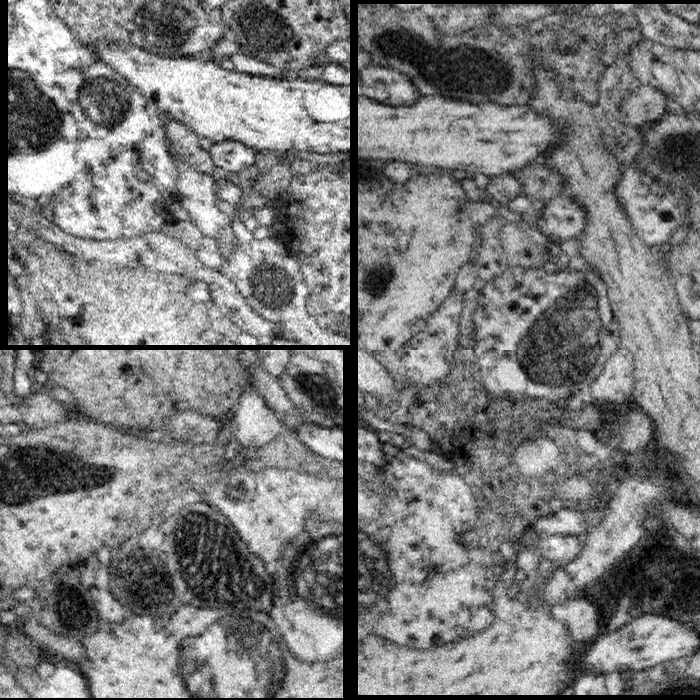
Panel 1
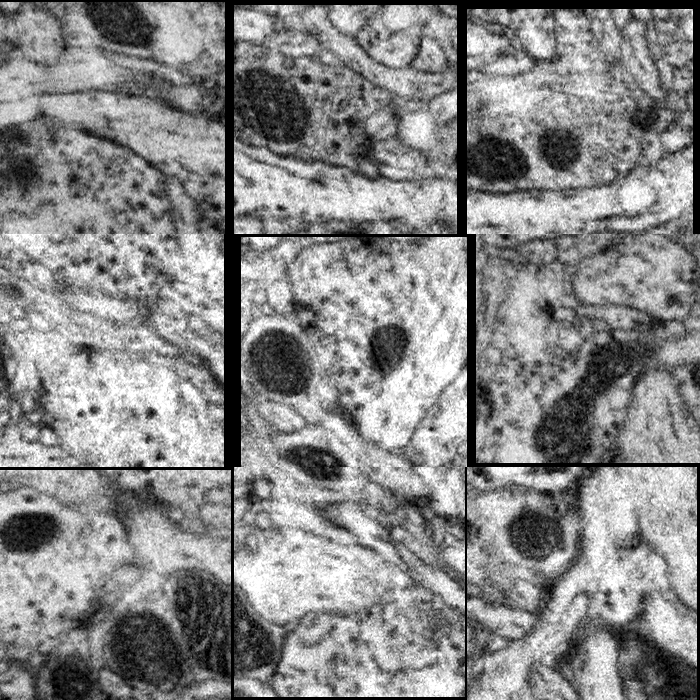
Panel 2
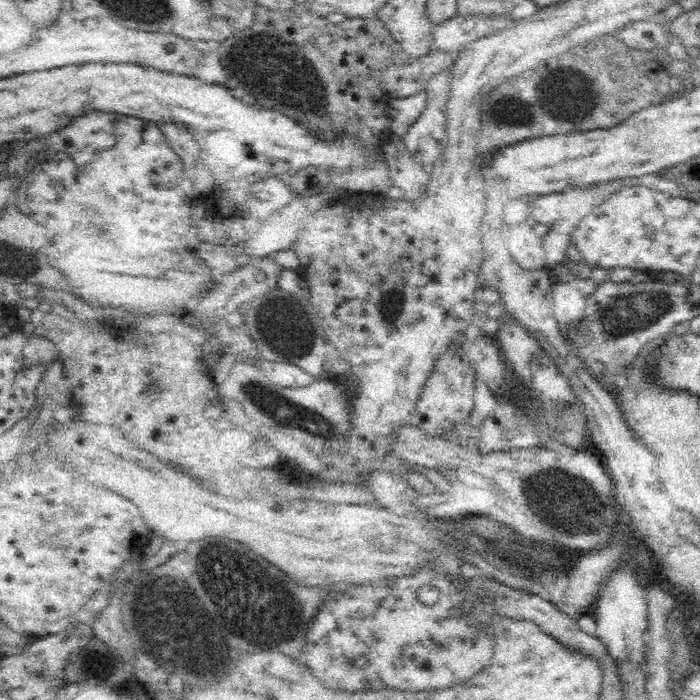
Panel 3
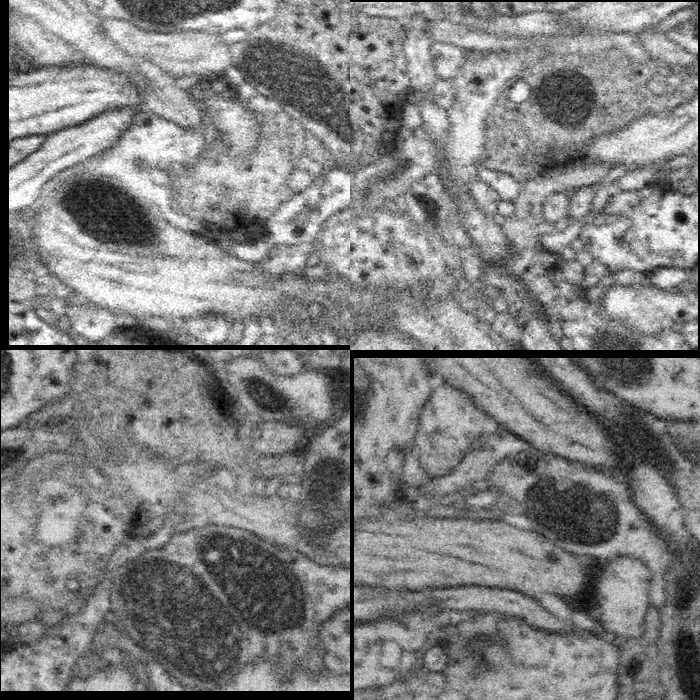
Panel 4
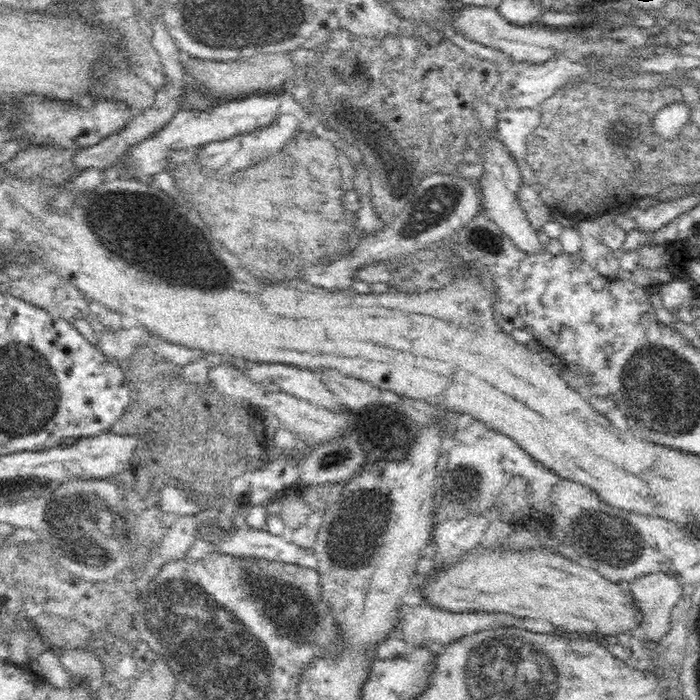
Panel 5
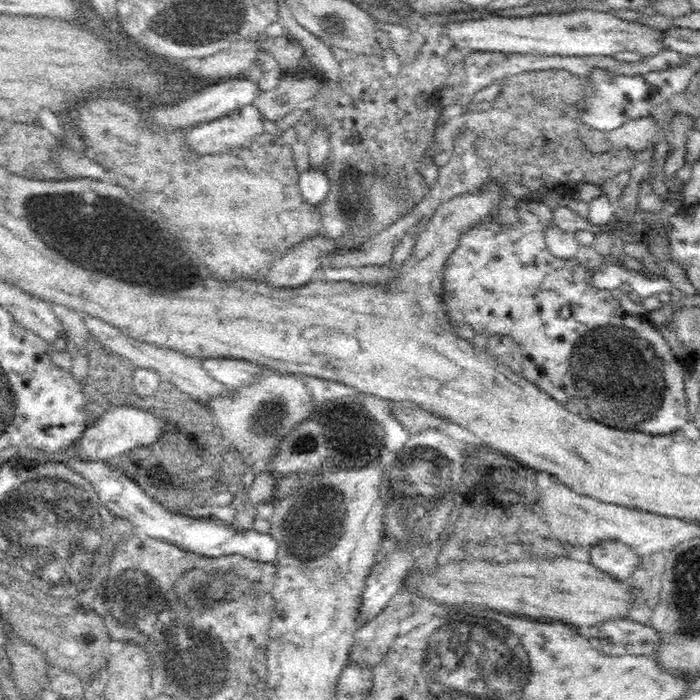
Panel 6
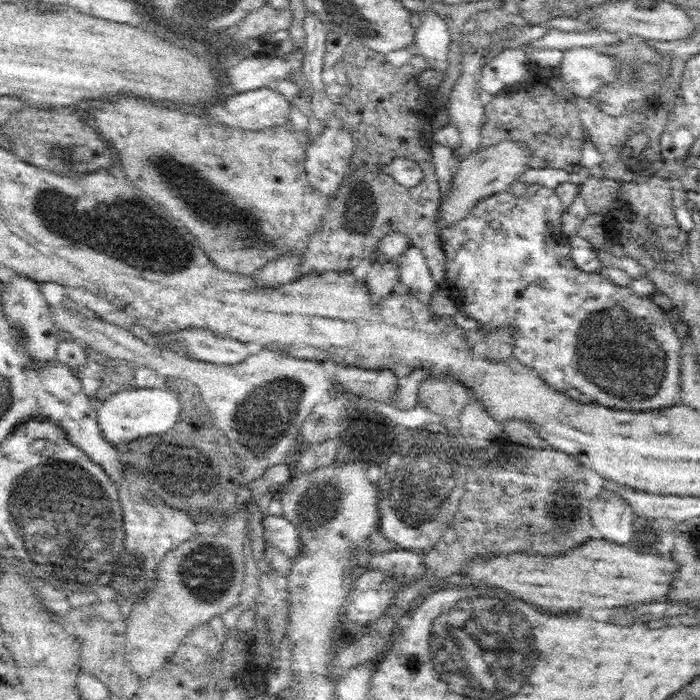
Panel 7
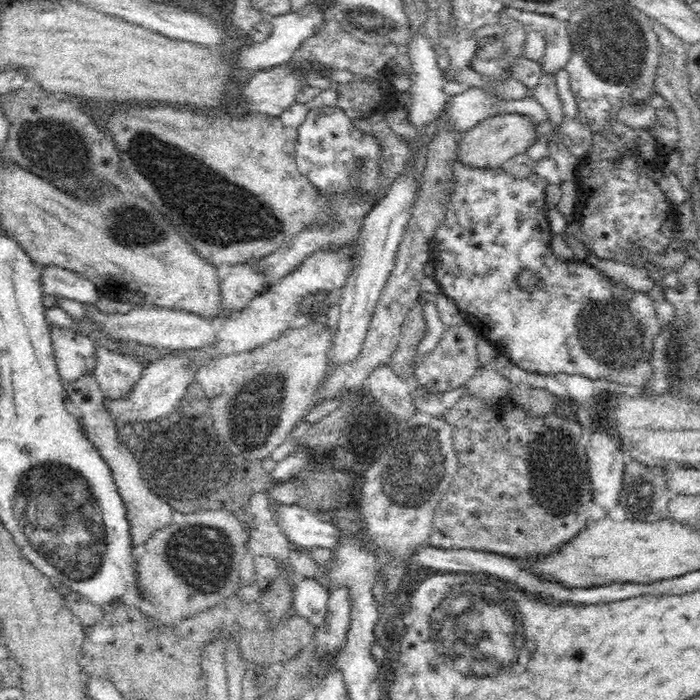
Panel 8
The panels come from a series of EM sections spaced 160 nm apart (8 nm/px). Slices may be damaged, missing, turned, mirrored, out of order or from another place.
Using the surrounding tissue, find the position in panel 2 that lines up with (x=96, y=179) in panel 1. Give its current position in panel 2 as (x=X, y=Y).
(x=92, y=239)

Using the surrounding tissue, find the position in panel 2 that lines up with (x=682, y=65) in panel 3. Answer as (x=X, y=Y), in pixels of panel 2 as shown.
(x=676, y=125)

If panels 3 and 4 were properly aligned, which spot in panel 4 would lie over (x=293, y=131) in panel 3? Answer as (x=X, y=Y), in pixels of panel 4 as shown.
(x=301, y=126)

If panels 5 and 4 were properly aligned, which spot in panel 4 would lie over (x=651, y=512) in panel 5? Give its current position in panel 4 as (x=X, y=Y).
(x=619, y=481)

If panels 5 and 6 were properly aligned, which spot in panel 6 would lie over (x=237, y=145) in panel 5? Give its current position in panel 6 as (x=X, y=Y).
(x=185, y=141)

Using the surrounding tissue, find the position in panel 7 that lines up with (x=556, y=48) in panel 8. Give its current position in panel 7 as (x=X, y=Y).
(x=574, y=69)

